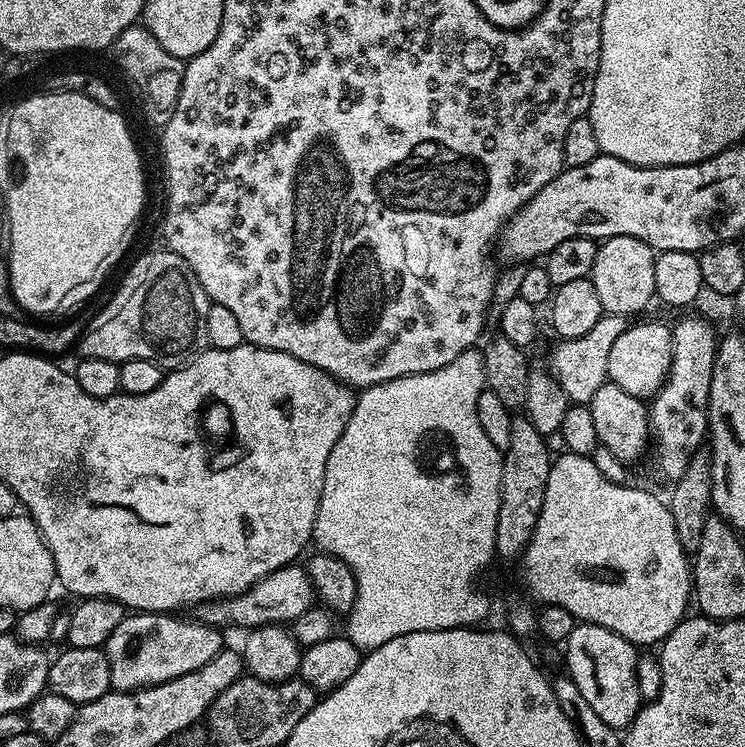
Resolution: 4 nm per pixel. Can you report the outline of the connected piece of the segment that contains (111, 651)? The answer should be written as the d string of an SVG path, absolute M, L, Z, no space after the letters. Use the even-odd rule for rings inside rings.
M136 612L125 615L118 626L114 626L114 634L110 634L106 645L113 689L132 692L136 688L170 682L170 678L178 678L206 666L206 662L225 647L220 637L223 636L221 629L191 619L179 620L178 617L176 614Z

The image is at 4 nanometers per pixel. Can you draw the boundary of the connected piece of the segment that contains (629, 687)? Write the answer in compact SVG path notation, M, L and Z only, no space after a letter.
M580 622L574 630L570 630L570 638L564 641L562 651L568 663L566 674L574 686L578 686L582 698L586 698L594 714L598 714L606 726L617 730L627 729L642 707L636 677L637 645L602 626Z

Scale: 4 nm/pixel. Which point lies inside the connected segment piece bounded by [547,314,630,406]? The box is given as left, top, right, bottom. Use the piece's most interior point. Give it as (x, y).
(579, 365)

